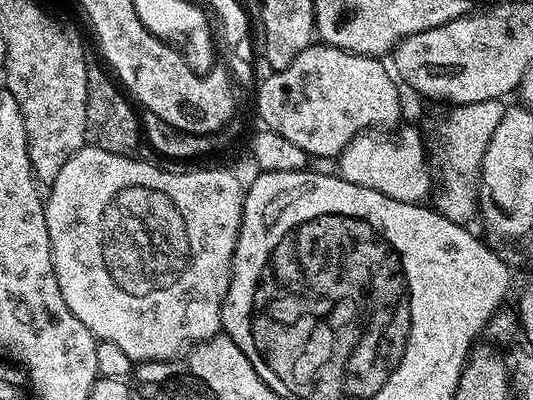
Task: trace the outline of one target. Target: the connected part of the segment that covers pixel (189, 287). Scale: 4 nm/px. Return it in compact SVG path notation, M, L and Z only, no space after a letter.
M89 145L77 151L64 164L64 169L60 169L56 181L49 184L50 196L47 194L44 199L48 241L52 245L52 265L56 281L60 285L60 294L64 297L64 305L72 309L80 325L87 327L95 339L103 344L111 343L120 354L134 359L135 364L163 363L166 359L175 358L183 349L213 339L222 331L222 298L226 296L230 284L230 260L234 257L242 224L244 183L232 172L221 171L218 167L206 167L203 171L161 171L156 164L145 163L138 158L108 153L104 149Z

